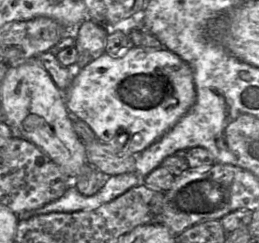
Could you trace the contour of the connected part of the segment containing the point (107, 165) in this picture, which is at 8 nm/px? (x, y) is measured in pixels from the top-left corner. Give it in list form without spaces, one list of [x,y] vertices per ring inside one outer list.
[[[120,134],[109,142],[95,140],[85,143],[87,161],[90,166],[113,176],[124,173],[135,173],[135,155],[118,155],[127,141],[126,134]]]

